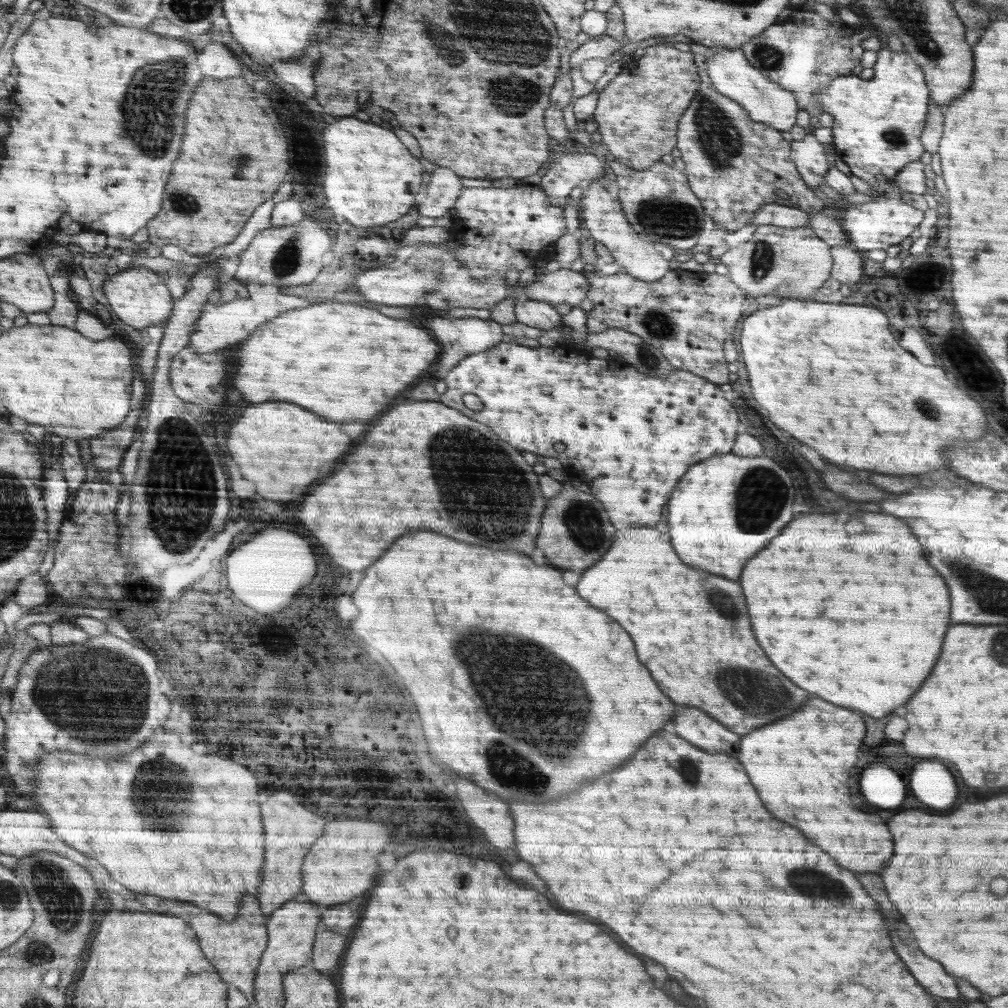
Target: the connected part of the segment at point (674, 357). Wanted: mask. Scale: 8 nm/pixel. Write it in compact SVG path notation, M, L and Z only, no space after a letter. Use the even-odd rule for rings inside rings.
M621 269L612 275L583 272L590 284L587 298L594 303L594 308L588 313L587 329L589 333L602 333L609 328L621 328L626 332L635 333L648 344L658 348L676 369L686 370L702 376L714 384L728 382L728 362L724 354L726 338L734 332L736 322L742 318L745 290L740 290L727 275L717 273L702 274L698 278L680 278L675 271L668 272L662 280L639 280Z

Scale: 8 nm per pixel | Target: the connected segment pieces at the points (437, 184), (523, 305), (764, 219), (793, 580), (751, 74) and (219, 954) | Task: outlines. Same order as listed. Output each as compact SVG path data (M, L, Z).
M436 167L428 173L429 183L425 188L418 212L420 216L442 218L450 214L462 192L462 179L446 167Z
M530 298L516 300L514 312L518 321L532 328L552 330L566 327L562 323L562 315L554 309L553 305L544 301Z
M766 204L754 213L754 219L748 226L756 228L761 225L773 225L781 228L798 228L808 226L808 213L798 208L780 204Z
M874 512L862 514L860 520L866 524L866 530L856 536L850 536L844 530L844 524L848 522L848 514L812 514L812 516L806 514L792 520L792 524L784 528L784 532L780 532L780 536L776 536L776 540L772 540L772 544L768 544L768 548L762 550L760 556L756 556L756 560L752 560L752 564L748 564L748 572L740 576L740 584L744 584L744 596L748 596L748 608L752 608L752 620L756 620L756 636L760 636L760 644L764 644L764 652L772 656L772 664L776 664L776 668L780 668L784 676L796 680L800 688L818 694L820 698L832 704L866 712L872 718L882 718L888 716L894 708L906 704L910 696L928 678L930 670L934 668L942 650L944 634L950 626L950 594L940 574L926 562L920 542L904 524L904 520L888 514L874 514Z
M731 48L714 49L714 52L714 56L708 57L706 63L706 70L714 88L720 94L743 105L747 115L754 122L767 124L770 128L787 135L790 128L796 124L796 114L799 110L793 92L776 84L775 81L768 80L768 77L750 63L741 48L736 50L731 50Z
M137 893L140 902L144 903L150 911L157 913L172 914L182 916L184 920L188 920L192 928L196 932L204 944L204 952L208 952L208 958L216 964L216 968L220 968L220 974L224 976L224 980L228 980L232 986L237 986L239 989L246 992L248 1000L254 1002L255 998L255 976L257 975L256 968L259 968L262 956L267 950L266 944L269 942L269 934L266 930L267 922L265 914L260 912L260 904L254 896L248 896L248 900L244 900L244 914L239 914L240 920L236 922L226 922L224 917L219 914L214 914L211 910L202 910L200 906L192 902L178 902L178 900L168 900L168 898L160 898L154 894Z

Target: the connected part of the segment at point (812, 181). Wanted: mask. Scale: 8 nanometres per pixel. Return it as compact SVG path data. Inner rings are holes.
M810 133L800 141L790 139L790 144L794 163L808 186L818 188L820 184L825 184L825 176L831 168L825 146Z

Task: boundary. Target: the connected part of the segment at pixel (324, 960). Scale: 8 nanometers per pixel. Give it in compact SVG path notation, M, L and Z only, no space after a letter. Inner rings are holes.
M317 932L312 955L312 968L330 972L338 966L342 954L346 950L346 938L336 932Z

